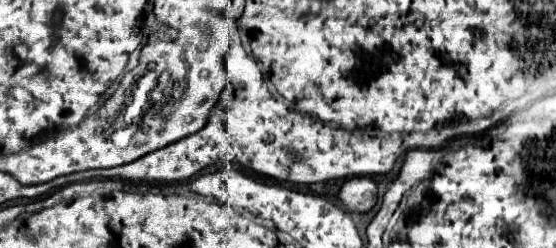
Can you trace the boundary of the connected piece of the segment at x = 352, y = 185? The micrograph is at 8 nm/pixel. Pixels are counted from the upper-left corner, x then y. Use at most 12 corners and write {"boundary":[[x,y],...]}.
{"boundary":[[367,177],[343,183],[347,211],[367,213],[377,203],[377,185]]}

